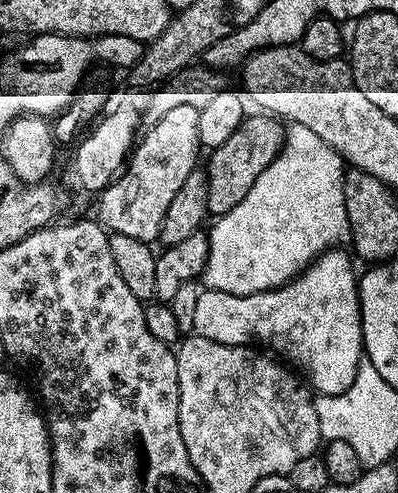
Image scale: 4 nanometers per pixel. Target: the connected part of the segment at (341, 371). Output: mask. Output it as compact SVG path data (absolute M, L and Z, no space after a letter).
M342 250L323 252L315 260L310 261L290 283L280 288L269 288L267 292L237 296L209 290L199 291L196 298L196 311L192 313L193 335L228 346L265 346L271 353L279 352L274 354L281 357L287 365L297 369L304 377L305 383L318 396L344 394L344 390L348 390L348 386L352 386L356 378L358 365L363 363L364 349L362 307L358 301L359 277L356 272L354 276L355 261L349 251L346 251L347 253L338 251Z

